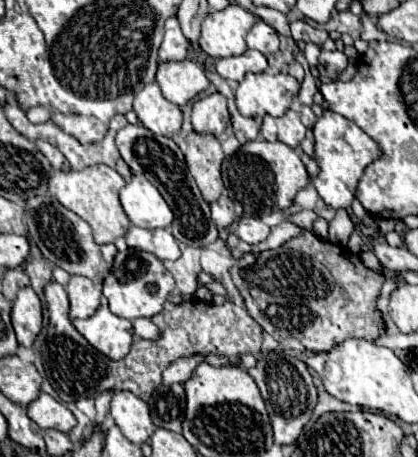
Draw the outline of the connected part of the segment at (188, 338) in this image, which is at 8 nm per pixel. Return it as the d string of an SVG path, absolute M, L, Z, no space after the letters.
M49 282L45 286L45 300L49 308L49 332L43 348L43 366L49 384L55 388L63 402L75 402L79 398L95 398L103 392L129 390L141 400L149 400L151 394L161 386L163 370L183 356L195 354L227 354L235 356L239 352L257 354L263 340L261 326L249 316L245 308L235 306L233 302L225 302L223 306L215 306L213 302L183 302L173 304L165 302L163 310L151 316L151 322L159 328L159 336L155 340L135 340L131 352L121 360L109 360L99 350L95 350L71 324L69 320L69 300L67 292L61 284Z

